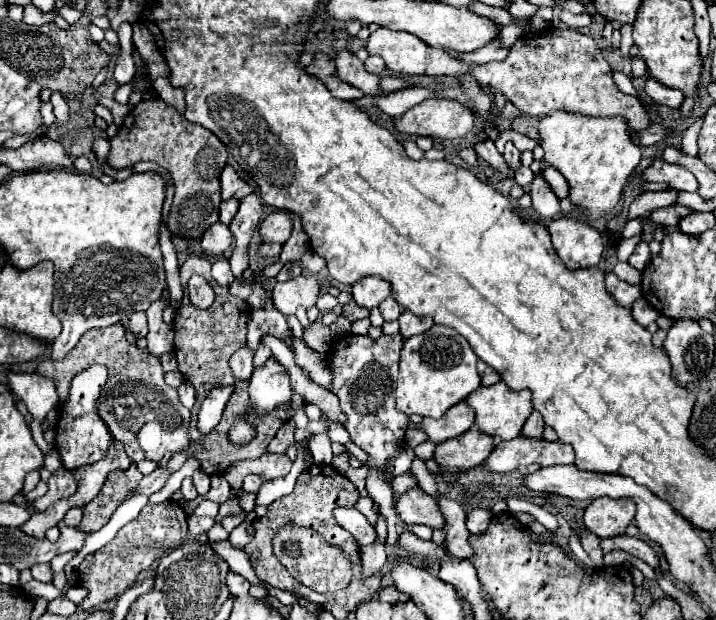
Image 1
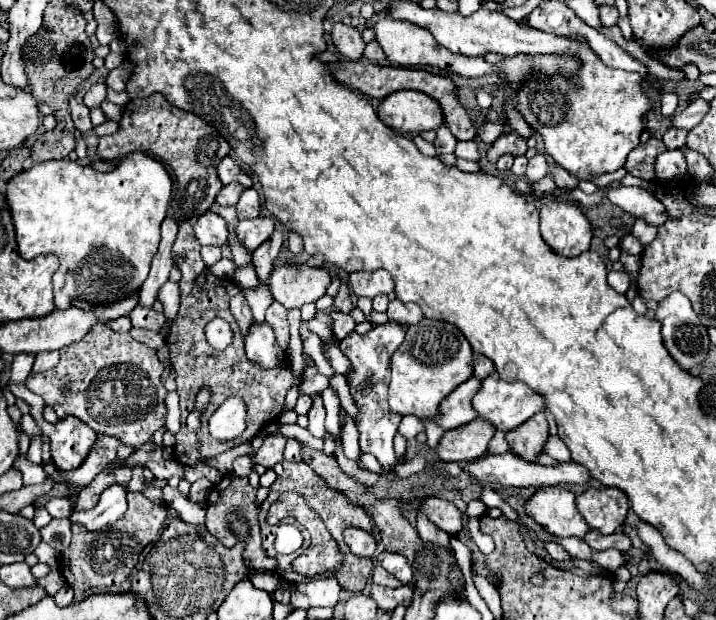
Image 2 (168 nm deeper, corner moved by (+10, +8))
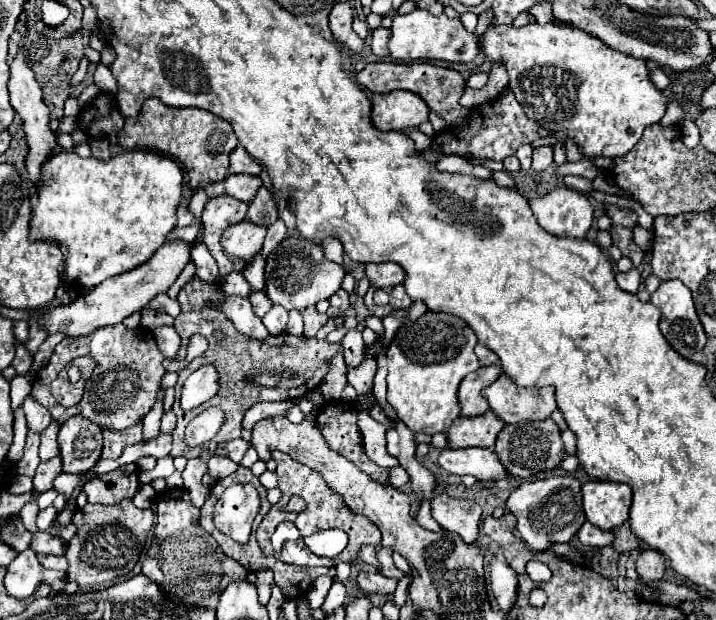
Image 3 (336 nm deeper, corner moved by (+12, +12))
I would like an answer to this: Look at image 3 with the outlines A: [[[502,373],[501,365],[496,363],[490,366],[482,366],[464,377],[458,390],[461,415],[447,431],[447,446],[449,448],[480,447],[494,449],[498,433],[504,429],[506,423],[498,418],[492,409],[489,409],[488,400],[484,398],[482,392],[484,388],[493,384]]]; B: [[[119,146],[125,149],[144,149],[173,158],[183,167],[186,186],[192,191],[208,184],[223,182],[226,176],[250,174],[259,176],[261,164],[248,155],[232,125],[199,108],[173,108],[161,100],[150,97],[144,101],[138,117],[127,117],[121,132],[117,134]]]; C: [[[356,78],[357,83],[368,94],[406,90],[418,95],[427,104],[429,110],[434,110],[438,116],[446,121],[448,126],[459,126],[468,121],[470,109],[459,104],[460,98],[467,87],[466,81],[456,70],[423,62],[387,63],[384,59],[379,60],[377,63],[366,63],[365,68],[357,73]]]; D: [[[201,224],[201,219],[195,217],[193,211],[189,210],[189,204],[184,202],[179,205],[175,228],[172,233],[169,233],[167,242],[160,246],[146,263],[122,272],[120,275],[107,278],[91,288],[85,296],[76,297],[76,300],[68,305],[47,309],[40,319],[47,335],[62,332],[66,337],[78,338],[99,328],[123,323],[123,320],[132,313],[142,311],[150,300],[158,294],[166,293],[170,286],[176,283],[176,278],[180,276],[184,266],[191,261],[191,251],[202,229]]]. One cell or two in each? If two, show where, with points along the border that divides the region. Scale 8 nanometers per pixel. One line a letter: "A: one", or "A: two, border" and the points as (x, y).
A: two, border (489, 409), (472, 416), (461, 415)
B: two, border (238, 144), (228, 157), (227, 171), (229, 174)
C: one
D: two, border (167, 241), (176, 238), (194, 241)

